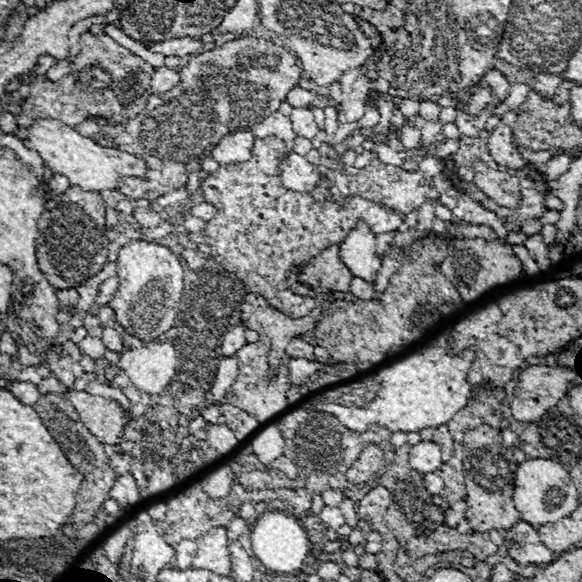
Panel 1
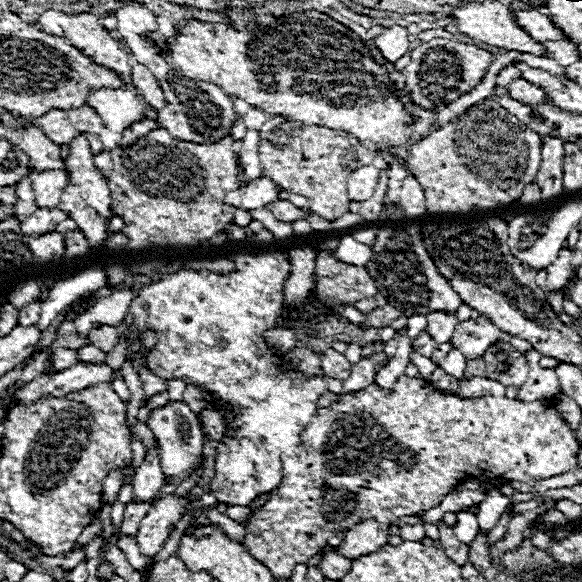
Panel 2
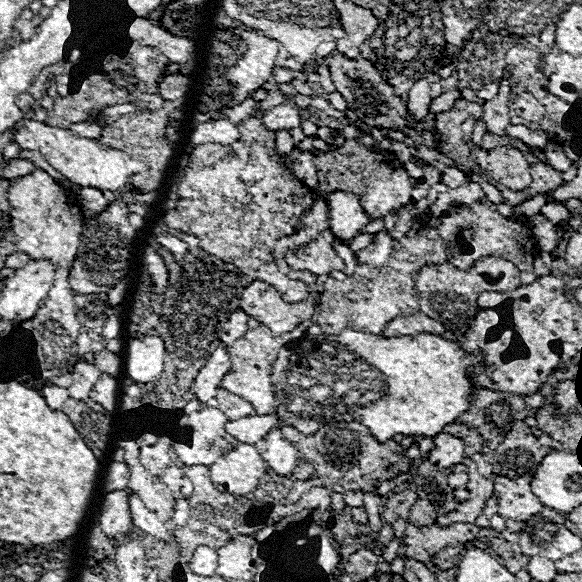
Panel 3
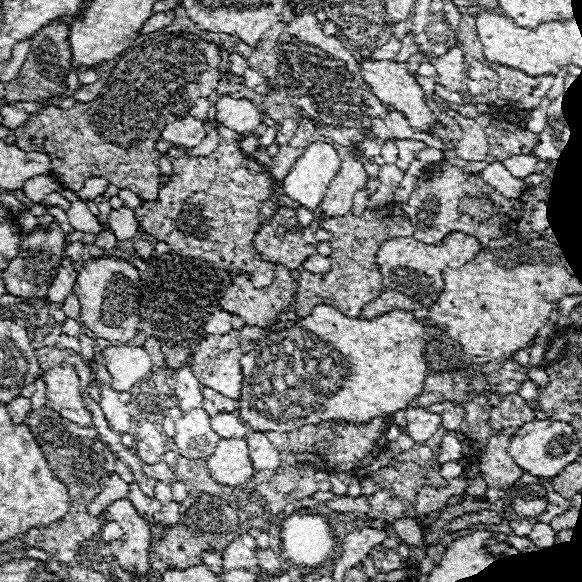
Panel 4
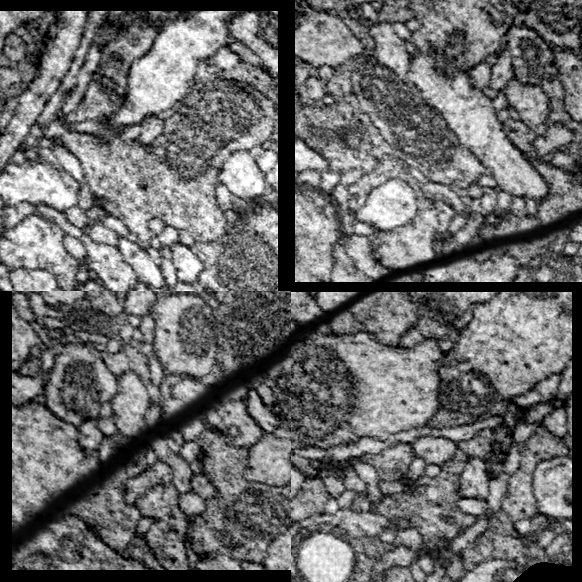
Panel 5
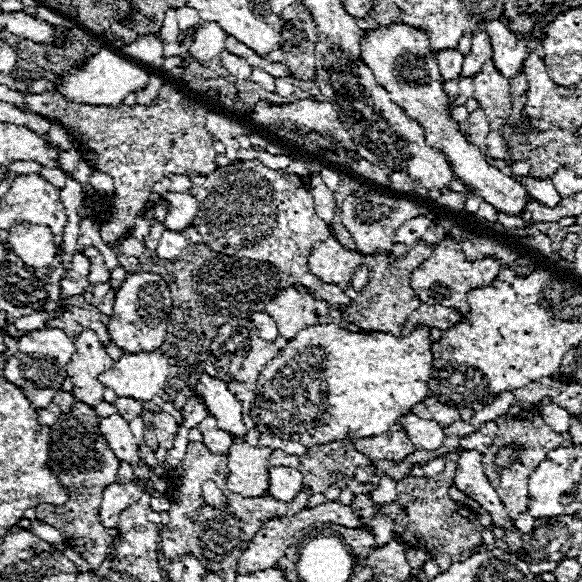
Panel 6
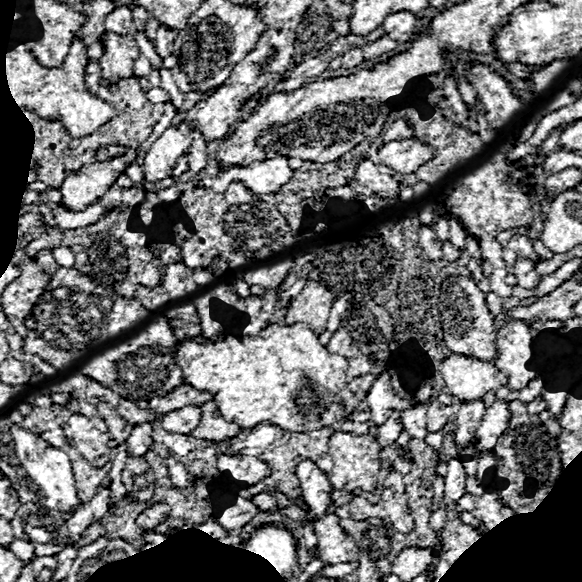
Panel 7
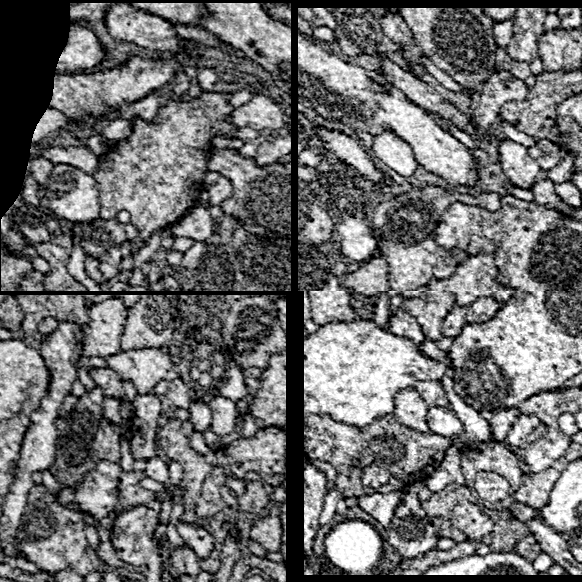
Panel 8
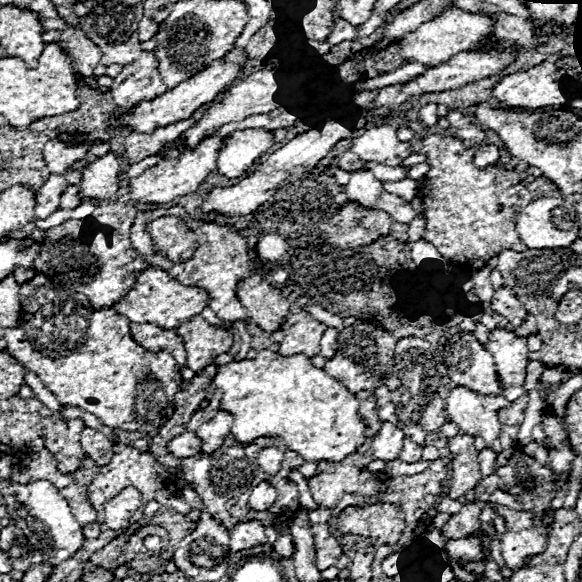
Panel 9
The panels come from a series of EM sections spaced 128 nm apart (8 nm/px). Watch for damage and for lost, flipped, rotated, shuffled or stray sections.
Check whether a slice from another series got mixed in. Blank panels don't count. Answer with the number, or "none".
2

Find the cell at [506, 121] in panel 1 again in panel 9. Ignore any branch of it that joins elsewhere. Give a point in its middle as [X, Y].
[74, 44]

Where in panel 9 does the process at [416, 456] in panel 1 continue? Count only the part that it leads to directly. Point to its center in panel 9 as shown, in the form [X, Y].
[186, 444]

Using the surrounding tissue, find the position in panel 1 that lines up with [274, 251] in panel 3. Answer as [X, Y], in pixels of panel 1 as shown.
[278, 267]

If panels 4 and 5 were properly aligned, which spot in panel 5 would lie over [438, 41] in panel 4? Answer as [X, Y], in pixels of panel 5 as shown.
[523, 85]

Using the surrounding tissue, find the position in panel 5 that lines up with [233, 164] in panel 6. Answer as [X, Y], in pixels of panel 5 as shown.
[236, 219]

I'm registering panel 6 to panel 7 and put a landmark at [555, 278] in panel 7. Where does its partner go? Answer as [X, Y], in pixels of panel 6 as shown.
[45, 285]

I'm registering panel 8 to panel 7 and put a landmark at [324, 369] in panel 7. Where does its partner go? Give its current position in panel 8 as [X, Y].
[314, 356]

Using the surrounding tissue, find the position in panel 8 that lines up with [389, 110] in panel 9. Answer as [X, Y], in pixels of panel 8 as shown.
[242, 84]

